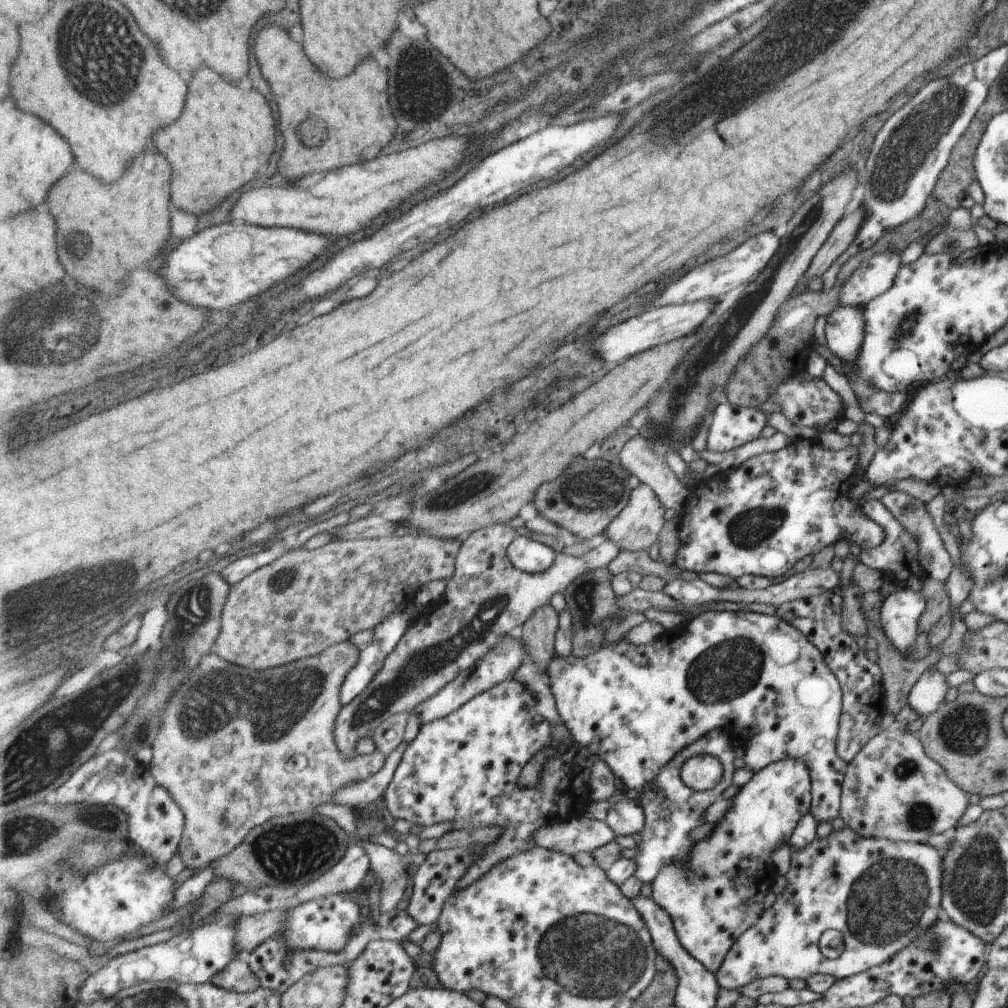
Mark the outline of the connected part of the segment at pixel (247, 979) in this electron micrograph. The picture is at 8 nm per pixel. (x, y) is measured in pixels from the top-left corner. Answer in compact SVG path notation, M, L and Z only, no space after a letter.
M236 959L213 980L215 986L239 993L253 992L261 987L260 978L245 962Z

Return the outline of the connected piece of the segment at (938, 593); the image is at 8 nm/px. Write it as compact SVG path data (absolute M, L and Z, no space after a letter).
M925 577L919 590L924 600L924 610L917 619L916 630L929 632L937 620L948 612L948 596L944 582Z

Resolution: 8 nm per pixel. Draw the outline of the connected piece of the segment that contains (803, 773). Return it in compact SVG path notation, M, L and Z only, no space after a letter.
M783 758L757 770L747 784L739 787L739 791L731 799L729 810L714 824L711 836L697 841L697 846L693 846L689 860L683 862L681 868L677 862L663 866L651 883L652 898L672 920L672 927L680 946L707 971L715 975L728 951L749 926L756 925L763 910L761 898L767 890L737 890L737 884L741 888L749 888L749 880L753 880L749 874L755 874L759 870L759 864L765 870L765 864L769 864L769 854L777 850L783 842L790 840L793 830L807 813L811 802L812 779L809 778L809 766L805 766L805 762Z

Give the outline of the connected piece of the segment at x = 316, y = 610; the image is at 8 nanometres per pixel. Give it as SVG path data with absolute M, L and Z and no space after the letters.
M404 530L403 532L400 531L381 538L333 541L327 546L312 551L302 548L299 551L283 555L271 564L256 569L231 586L226 605L222 612L222 629L214 651L231 664L260 671L276 669L277 667L288 665L289 663L300 661L301 659L317 656L334 644L349 641L350 637L358 632L378 627L399 608L408 606L414 601L415 592L419 590L421 586L427 584L427 582L439 578L441 578L441 580L450 580L453 578L455 572L457 572L457 558L459 557L459 552L463 544L465 544L465 540L465 537L442 539L437 538L437 536L415 534L415 532L411 532L411 530Z

